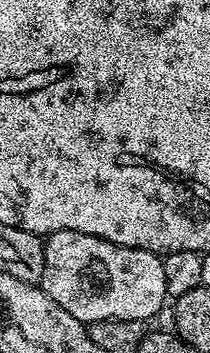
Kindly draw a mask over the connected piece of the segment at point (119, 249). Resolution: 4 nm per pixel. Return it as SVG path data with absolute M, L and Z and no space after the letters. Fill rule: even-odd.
M78 231L47 234L40 288L74 319L93 321L142 321L150 319L169 300L161 254L131 249Z

